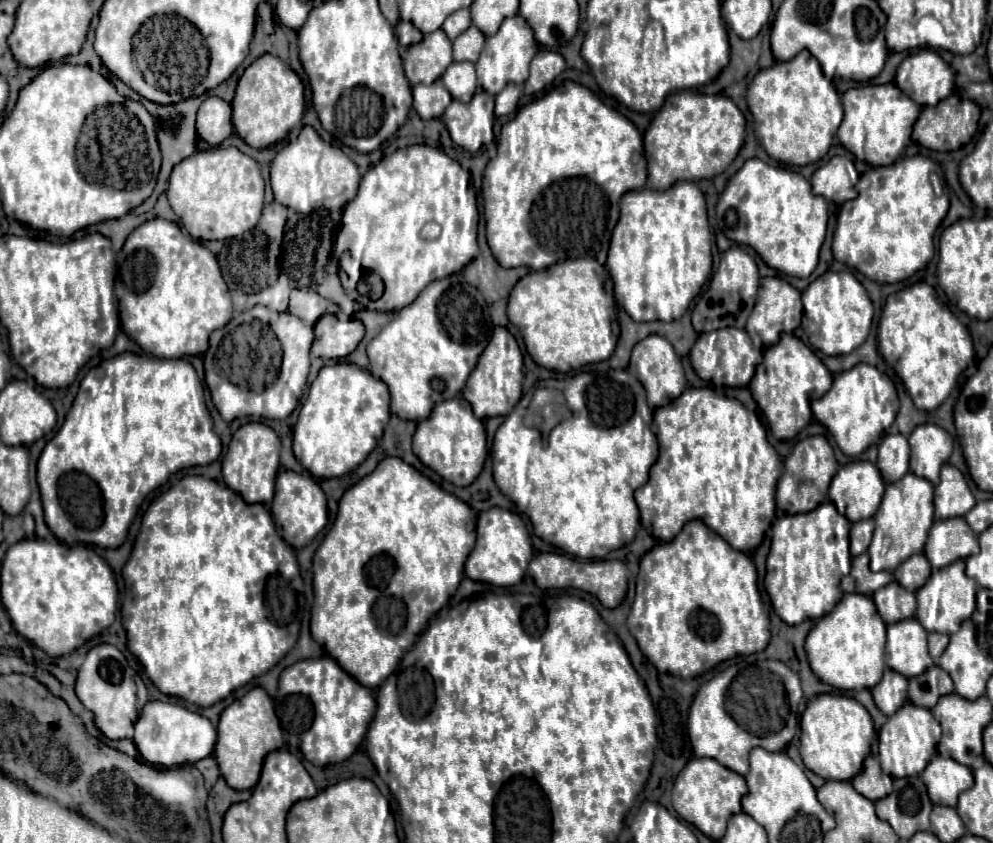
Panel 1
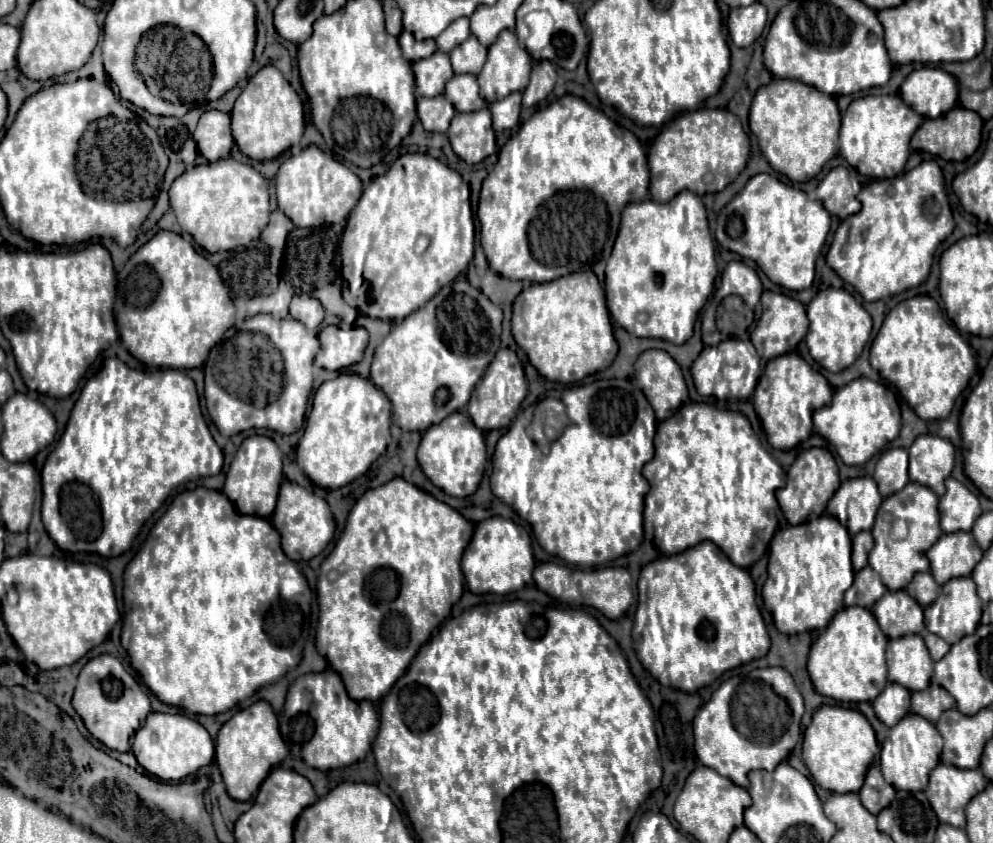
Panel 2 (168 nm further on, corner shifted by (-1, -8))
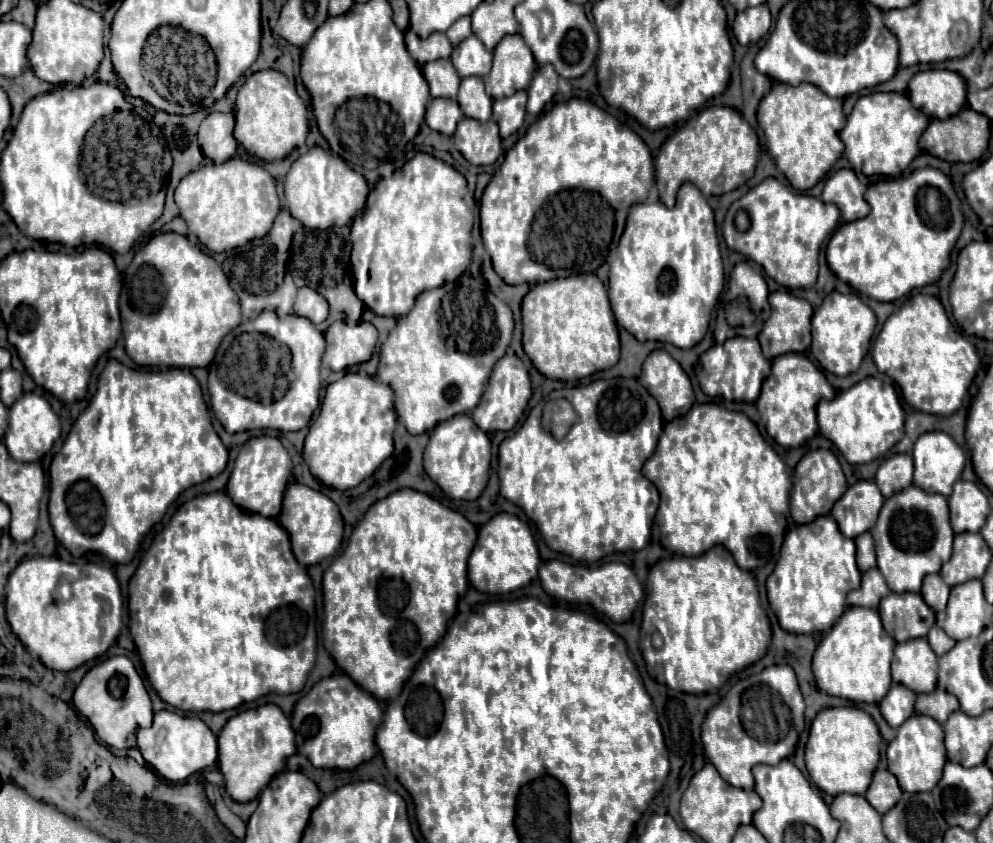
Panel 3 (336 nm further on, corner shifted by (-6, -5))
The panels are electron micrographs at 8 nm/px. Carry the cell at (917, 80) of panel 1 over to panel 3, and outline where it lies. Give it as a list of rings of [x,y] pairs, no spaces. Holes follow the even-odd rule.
[[[925,70],[911,78],[907,94],[923,114],[945,120],[963,108],[965,80],[951,70]]]

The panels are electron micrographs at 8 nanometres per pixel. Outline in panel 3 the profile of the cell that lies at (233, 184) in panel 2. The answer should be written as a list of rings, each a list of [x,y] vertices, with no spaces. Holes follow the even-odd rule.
[[[241,158],[201,166],[187,174],[175,190],[175,204],[179,206],[181,218],[187,222],[189,230],[211,252],[233,250],[255,238],[263,238],[271,230],[279,212],[275,178],[261,166]]]

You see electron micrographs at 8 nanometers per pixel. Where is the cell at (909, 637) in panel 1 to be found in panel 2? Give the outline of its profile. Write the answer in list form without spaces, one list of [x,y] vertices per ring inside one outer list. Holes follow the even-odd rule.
[[[904,635],[892,639],[886,649],[888,679],[910,691],[922,691],[932,679],[934,663],[920,635]]]

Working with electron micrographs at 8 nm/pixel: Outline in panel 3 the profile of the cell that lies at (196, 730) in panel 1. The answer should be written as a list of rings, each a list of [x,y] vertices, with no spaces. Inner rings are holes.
[[[161,710],[155,714],[151,728],[141,728],[137,734],[137,746],[145,762],[157,770],[165,780],[181,782],[193,772],[209,768],[217,762],[217,736],[199,718],[181,716],[171,710]]]

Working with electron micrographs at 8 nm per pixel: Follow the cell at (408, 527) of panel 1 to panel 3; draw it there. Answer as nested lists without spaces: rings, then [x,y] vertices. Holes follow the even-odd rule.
[[[401,488],[401,490],[393,492],[393,494],[389,494],[387,498],[375,502],[365,512],[365,516],[359,520],[357,528],[349,536],[347,548],[339,556],[335,556],[333,562],[331,562],[331,566],[325,570],[325,574],[323,574],[323,598],[325,598],[323,646],[333,656],[335,664],[341,670],[345,670],[351,676],[351,680],[355,680],[363,690],[367,690],[369,694],[373,694],[377,700],[393,700],[393,698],[397,698],[399,692],[401,692],[401,688],[403,688],[403,684],[405,684],[405,680],[411,676],[415,664],[443,636],[443,632],[447,628],[447,620],[455,614],[457,602],[459,602],[459,598],[463,594],[466,594],[469,586],[467,578],[467,556],[471,554],[471,548],[475,544],[475,536],[477,536],[477,526],[473,526],[459,512],[443,506],[441,502],[437,502],[435,498],[431,498],[429,494],[423,494],[423,492],[417,492],[417,490],[411,490],[411,488]]]

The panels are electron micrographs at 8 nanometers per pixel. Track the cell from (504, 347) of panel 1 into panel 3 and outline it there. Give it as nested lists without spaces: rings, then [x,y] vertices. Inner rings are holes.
[[[507,352],[503,356],[503,360],[499,360],[499,364],[495,364],[489,384],[483,392],[481,402],[477,404],[477,408],[471,412],[471,418],[475,420],[475,424],[479,424],[479,428],[483,428],[483,432],[497,432],[497,430],[511,430],[519,418],[525,412],[525,406],[531,398],[531,380],[529,380],[529,372],[523,366],[523,362],[515,356],[515,352]]]

